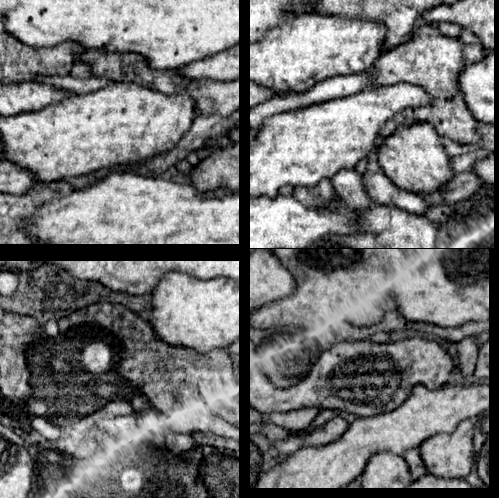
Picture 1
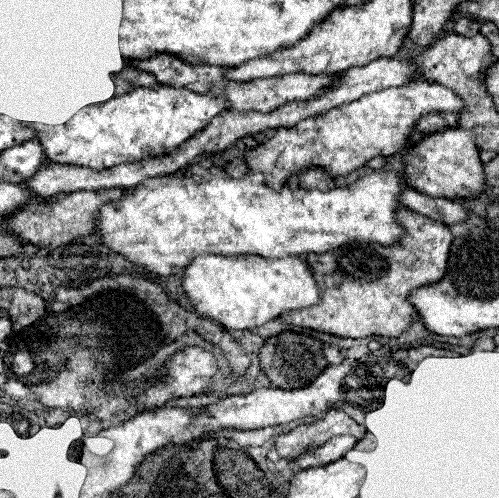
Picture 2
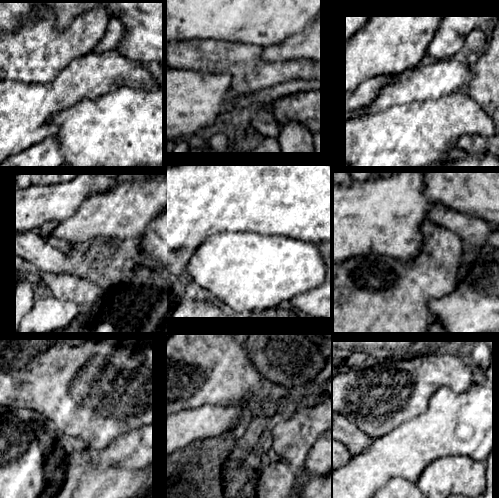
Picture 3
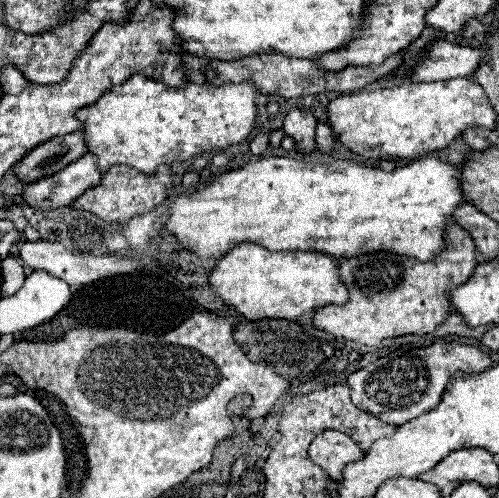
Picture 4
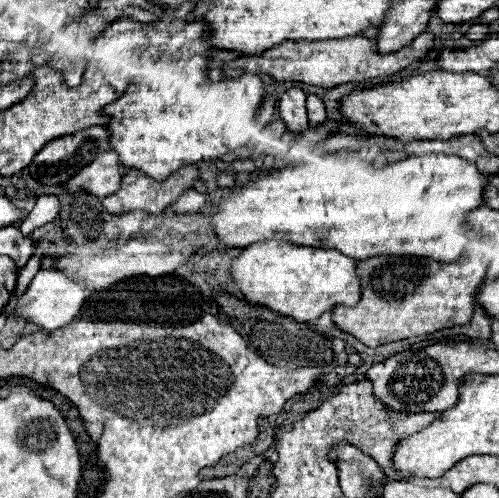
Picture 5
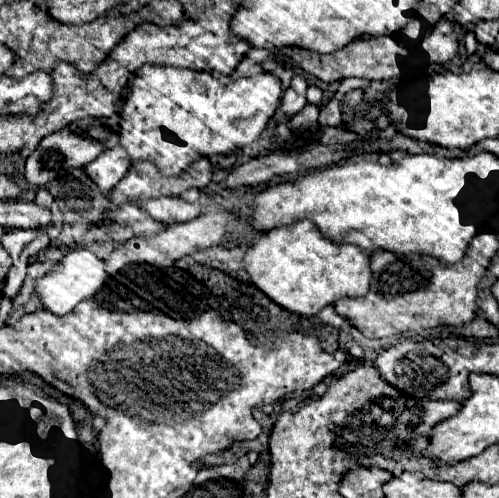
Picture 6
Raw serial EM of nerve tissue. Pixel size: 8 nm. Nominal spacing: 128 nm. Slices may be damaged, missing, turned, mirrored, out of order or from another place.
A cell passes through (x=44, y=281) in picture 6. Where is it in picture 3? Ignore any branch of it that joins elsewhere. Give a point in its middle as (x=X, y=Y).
(x=47, y=316)

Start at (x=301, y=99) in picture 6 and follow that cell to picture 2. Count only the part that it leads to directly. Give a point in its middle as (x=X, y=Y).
(x=309, y=179)

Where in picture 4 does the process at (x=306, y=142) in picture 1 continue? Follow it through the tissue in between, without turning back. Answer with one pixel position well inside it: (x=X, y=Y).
(x=415, y=119)

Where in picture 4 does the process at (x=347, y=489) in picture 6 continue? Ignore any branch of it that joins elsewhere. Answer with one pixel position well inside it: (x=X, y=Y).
(x=332, y=450)

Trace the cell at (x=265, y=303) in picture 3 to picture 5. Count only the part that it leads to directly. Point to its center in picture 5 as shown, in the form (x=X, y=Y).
(x=300, y=283)

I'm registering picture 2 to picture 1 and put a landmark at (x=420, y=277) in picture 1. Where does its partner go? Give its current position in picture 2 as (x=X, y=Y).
(x=427, y=292)

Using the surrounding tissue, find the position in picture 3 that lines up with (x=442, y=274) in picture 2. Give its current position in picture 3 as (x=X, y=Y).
(x=443, y=280)

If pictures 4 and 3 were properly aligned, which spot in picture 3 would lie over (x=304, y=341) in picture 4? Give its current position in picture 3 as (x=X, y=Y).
(x=302, y=343)

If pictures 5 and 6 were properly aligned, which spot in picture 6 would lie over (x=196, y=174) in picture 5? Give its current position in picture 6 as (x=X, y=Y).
(x=191, y=171)

